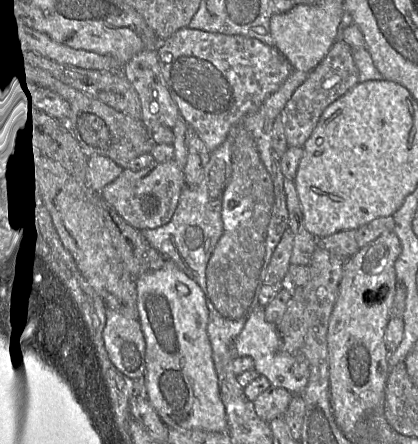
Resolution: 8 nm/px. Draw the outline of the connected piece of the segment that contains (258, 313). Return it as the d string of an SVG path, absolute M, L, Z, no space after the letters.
M260 305L252 311L242 331L236 337L235 351L237 357L251 357L255 371L265 376L274 387L284 388L293 395L300 395L307 385L309 366L306 358L302 354L292 356L282 349L276 326L265 320L264 307Z

